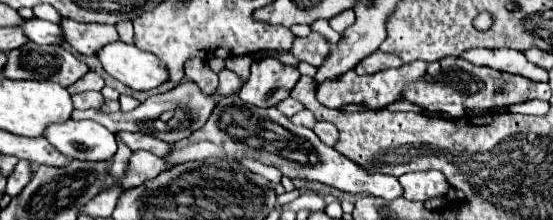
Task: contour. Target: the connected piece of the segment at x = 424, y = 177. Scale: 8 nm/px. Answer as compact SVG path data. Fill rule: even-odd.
M417 171L399 177L403 187L403 197L411 201L427 201L437 195L445 195L449 185L439 171Z

